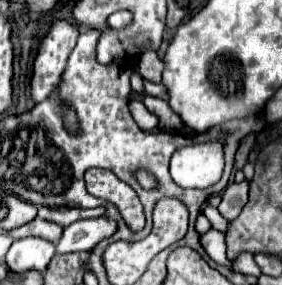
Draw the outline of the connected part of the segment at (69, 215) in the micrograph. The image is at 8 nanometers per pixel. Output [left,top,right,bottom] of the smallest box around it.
[38,206,106,226]

